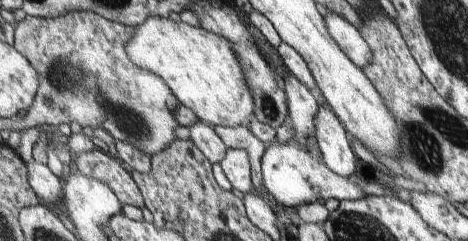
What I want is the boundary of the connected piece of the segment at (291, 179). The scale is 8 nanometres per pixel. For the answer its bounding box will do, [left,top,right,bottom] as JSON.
[262,141,366,207]

